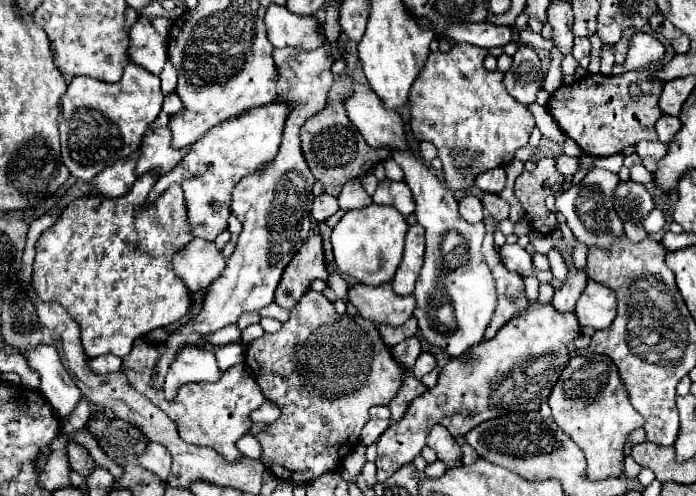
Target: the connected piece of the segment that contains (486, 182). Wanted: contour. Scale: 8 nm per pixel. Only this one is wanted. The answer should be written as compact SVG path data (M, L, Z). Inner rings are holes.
M495 168L491 172L483 172L483 176L479 176L479 180L475 180L475 186L483 192L493 192L499 194L505 188L507 182L507 174L503 168Z

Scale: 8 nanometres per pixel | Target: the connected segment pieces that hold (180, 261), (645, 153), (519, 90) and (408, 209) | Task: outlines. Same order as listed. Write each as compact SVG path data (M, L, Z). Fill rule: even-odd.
M193 238L189 246L175 254L173 268L187 284L187 288L191 292L197 292L207 290L207 286L211 286L211 282L219 278L225 268L225 258L213 242Z
M643 140L643 144L637 144L635 150L637 150L639 158L643 160L643 166L649 172L655 172L657 162L667 154L667 144L663 144L663 142L645 142Z
M519 46L503 82L507 92L521 104L527 106L535 102L535 94L543 84L543 70L537 52L531 46Z
M383 180L375 194L373 194L375 204L387 204L397 208L403 216L409 216L415 210L415 202L411 200L411 190L407 188L405 182L391 182Z

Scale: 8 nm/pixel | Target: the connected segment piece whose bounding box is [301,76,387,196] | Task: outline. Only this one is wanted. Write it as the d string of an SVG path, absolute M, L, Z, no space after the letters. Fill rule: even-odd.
M337 76L327 98L323 112L313 114L301 128L301 150L311 174L325 184L325 192L339 196L345 182L361 178L373 170L373 166L387 158L387 152L365 144L363 136L349 122L345 114L345 100L351 96L351 76Z

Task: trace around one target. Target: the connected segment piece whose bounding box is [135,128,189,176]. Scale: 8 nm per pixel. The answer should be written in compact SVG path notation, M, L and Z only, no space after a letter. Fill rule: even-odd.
M159 128L159 130L147 130L147 136L143 138L143 156L137 162L137 176L149 170L157 170L159 174L175 168L179 160L189 152L189 148L173 148L171 146L171 130Z

